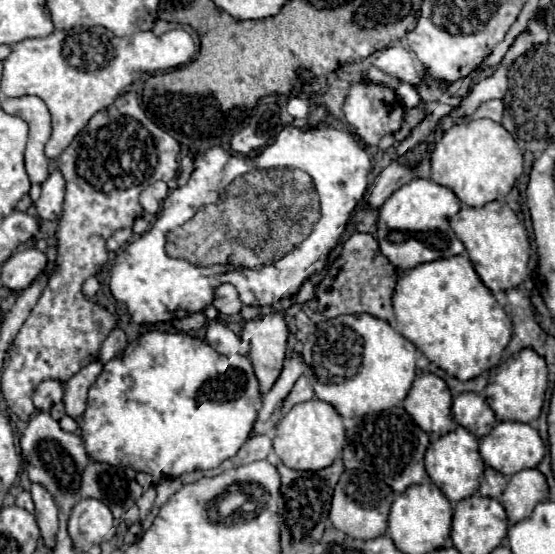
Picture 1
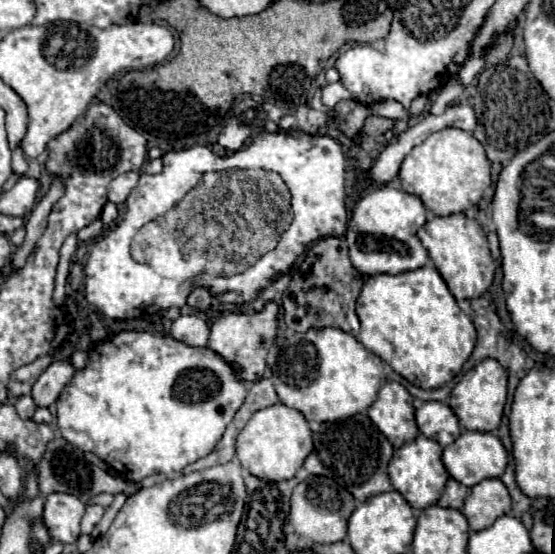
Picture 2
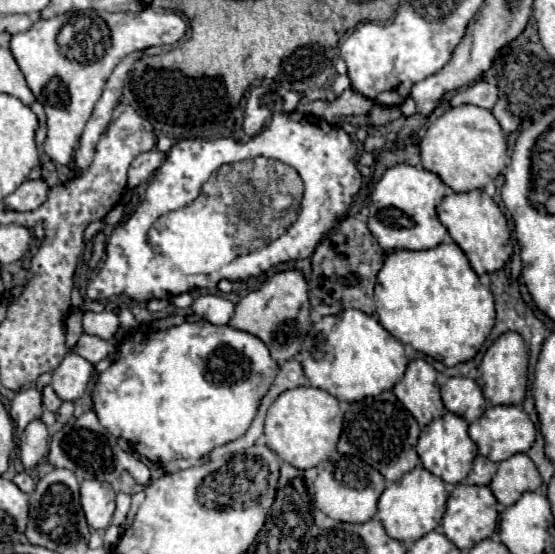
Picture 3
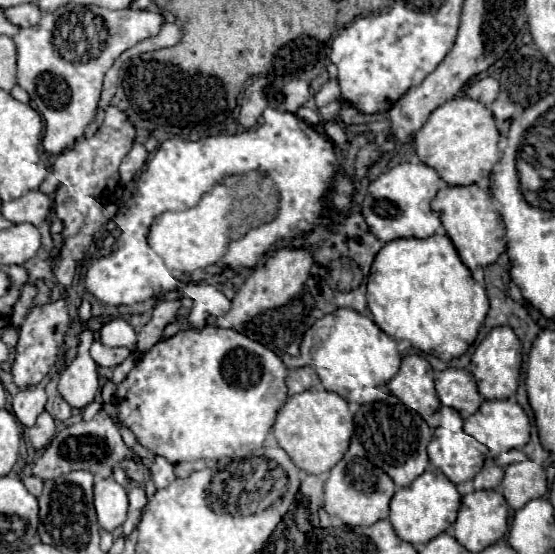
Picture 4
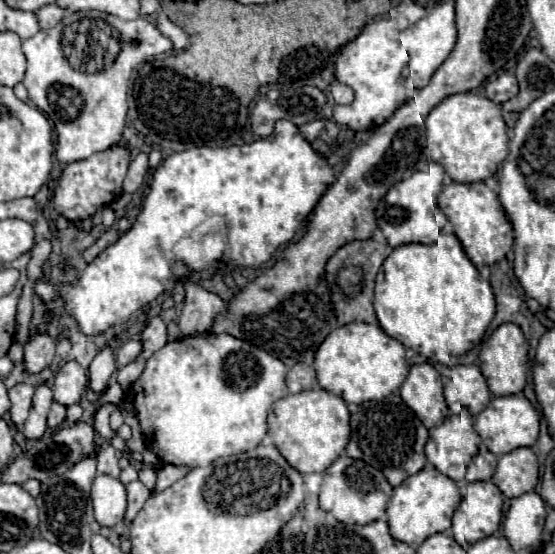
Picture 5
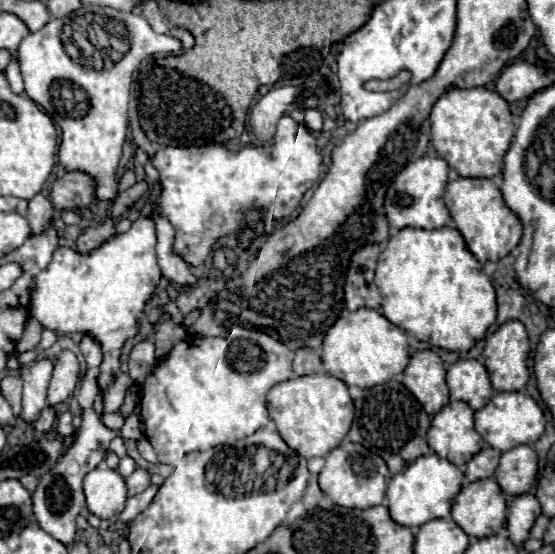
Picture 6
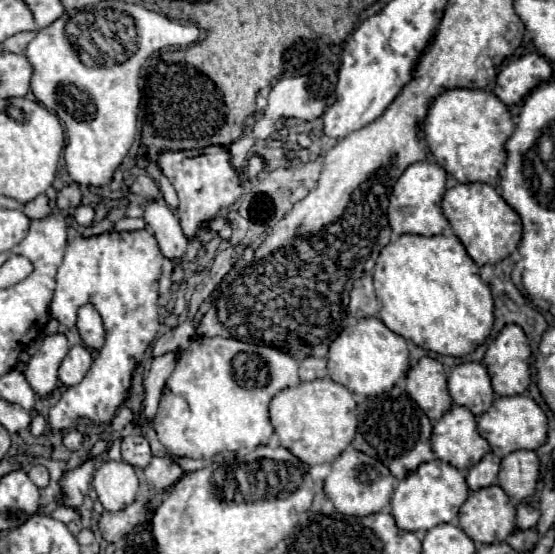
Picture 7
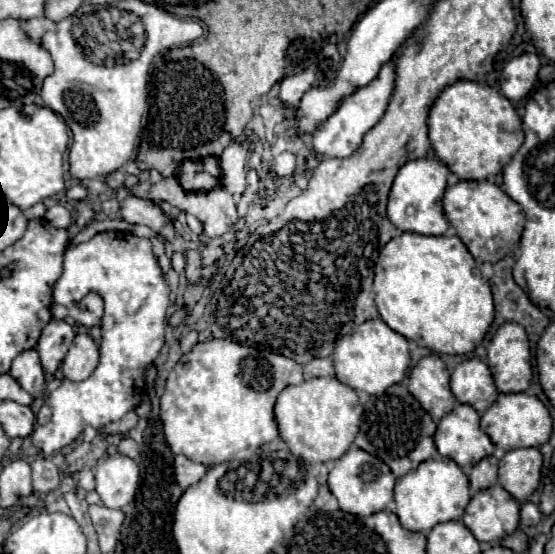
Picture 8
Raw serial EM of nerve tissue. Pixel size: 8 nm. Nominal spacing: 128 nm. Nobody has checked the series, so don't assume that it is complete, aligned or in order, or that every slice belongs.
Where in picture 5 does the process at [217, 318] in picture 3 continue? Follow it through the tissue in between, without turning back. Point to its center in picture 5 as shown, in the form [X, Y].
[202, 307]

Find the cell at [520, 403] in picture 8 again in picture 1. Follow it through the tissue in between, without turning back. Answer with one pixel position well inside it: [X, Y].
[513, 446]

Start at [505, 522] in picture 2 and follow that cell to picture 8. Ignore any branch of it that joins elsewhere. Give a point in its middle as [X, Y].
[530, 515]

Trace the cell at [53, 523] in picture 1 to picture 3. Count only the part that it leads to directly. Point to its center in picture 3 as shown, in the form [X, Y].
[34, 443]

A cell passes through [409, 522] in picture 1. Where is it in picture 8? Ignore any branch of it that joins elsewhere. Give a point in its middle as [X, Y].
[438, 492]

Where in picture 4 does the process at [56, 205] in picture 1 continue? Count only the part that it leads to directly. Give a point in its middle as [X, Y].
[34, 208]

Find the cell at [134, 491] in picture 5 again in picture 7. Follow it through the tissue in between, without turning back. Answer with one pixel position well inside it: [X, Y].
[162, 473]

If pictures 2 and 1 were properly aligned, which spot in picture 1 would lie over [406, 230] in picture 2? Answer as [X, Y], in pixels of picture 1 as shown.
[440, 220]

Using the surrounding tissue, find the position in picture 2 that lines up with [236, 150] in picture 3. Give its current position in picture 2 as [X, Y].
[220, 166]

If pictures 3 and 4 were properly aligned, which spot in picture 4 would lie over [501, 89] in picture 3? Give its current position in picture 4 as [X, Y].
[494, 85]

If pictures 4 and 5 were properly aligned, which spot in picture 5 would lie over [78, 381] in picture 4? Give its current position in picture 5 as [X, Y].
[72, 382]

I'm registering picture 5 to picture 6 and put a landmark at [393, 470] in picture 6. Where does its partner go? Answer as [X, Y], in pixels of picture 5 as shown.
[395, 483]

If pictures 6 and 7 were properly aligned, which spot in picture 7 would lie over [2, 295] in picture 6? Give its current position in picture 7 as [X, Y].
[6, 294]

